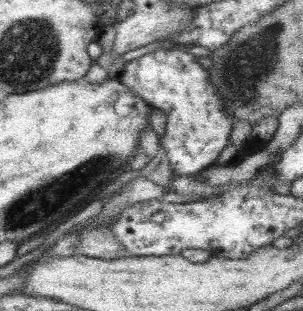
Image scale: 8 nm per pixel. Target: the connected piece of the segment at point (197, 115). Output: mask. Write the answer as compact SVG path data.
M160 50L146 54L138 59L125 62L124 68L119 74L118 81L134 92L145 104L151 108L160 110L166 116L165 131L160 139L160 144L166 152L172 174L178 176L190 176L196 171L202 171L212 164L222 152L222 148L228 145L232 121L223 112L223 101L216 89L212 89L212 84L208 81L208 72L201 68L195 56L182 52L182 50Z

